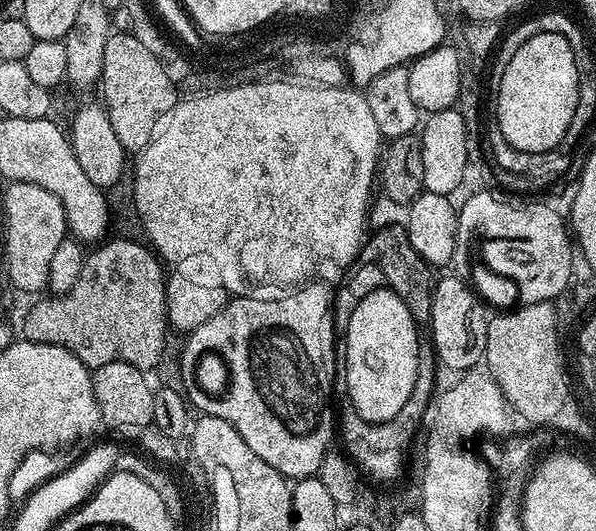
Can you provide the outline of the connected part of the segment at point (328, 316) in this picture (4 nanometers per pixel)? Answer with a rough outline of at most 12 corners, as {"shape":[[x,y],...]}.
{"shape":[[333,288],[233,298],[182,390],[289,481],[334,439]]}

